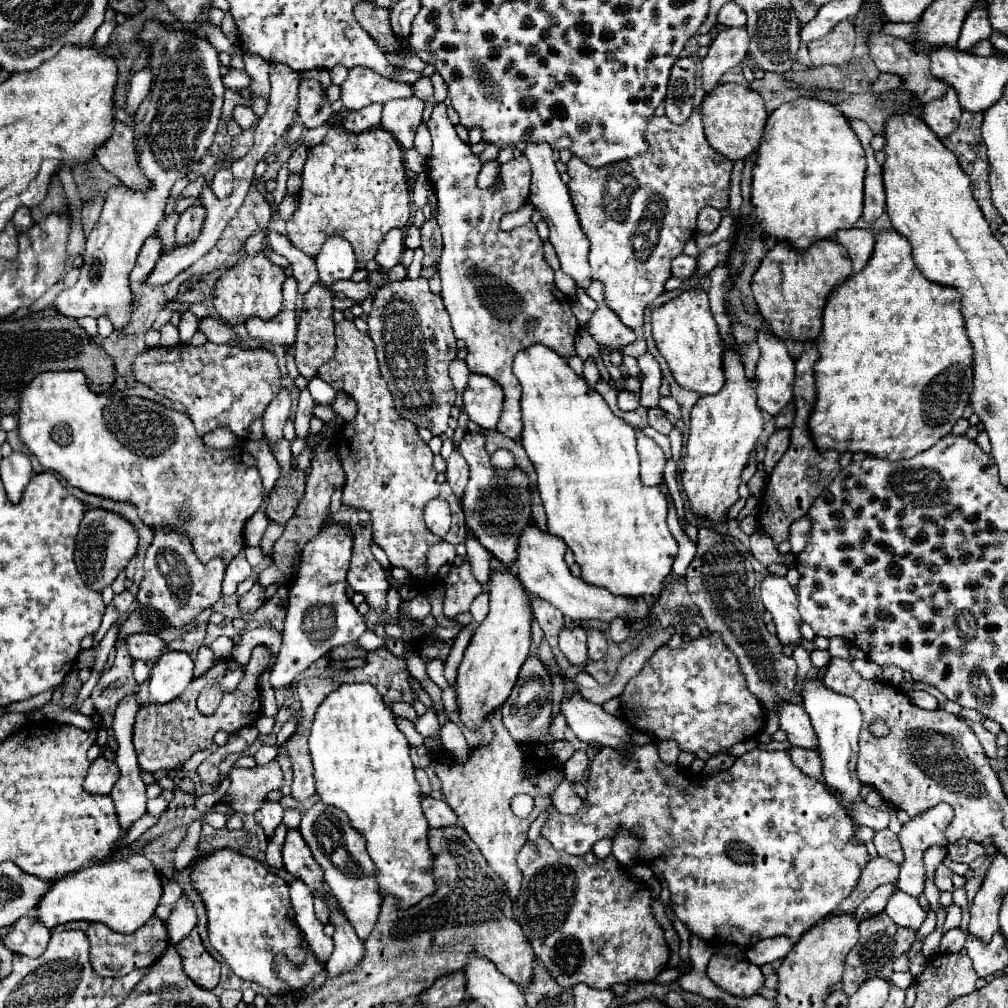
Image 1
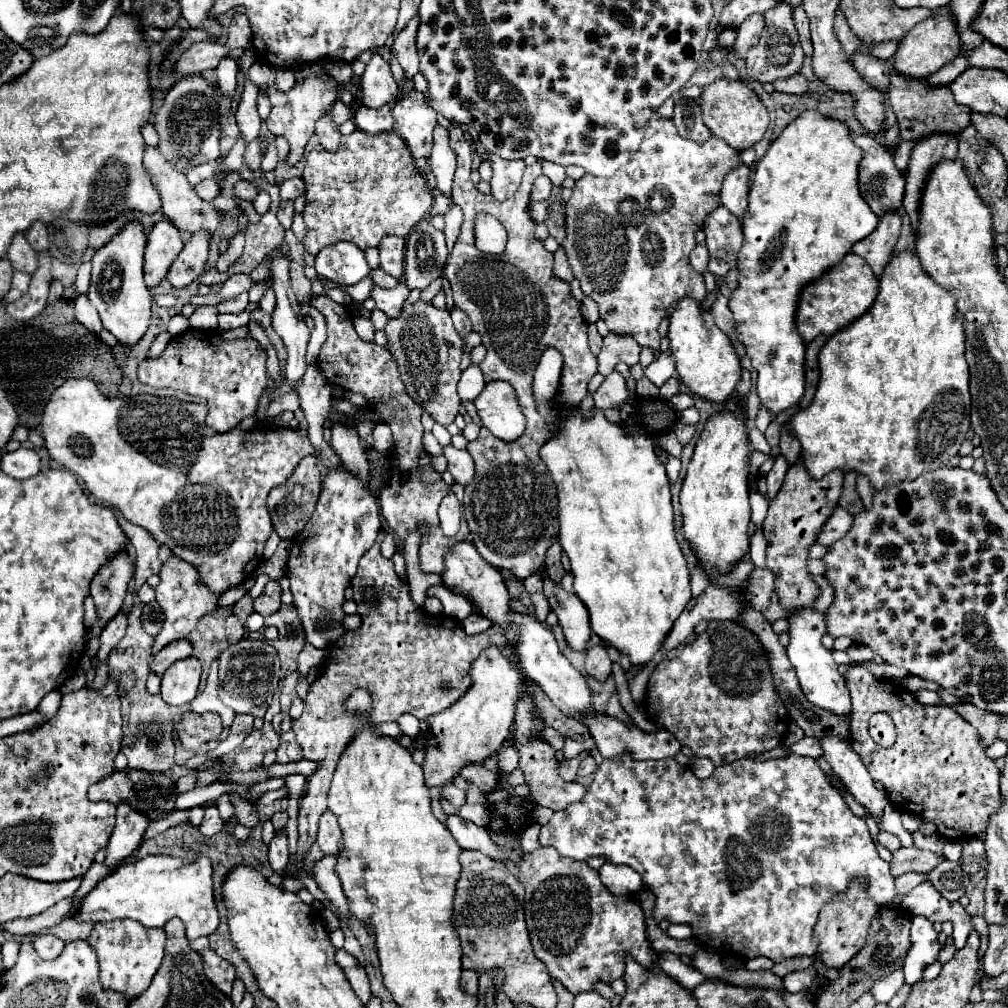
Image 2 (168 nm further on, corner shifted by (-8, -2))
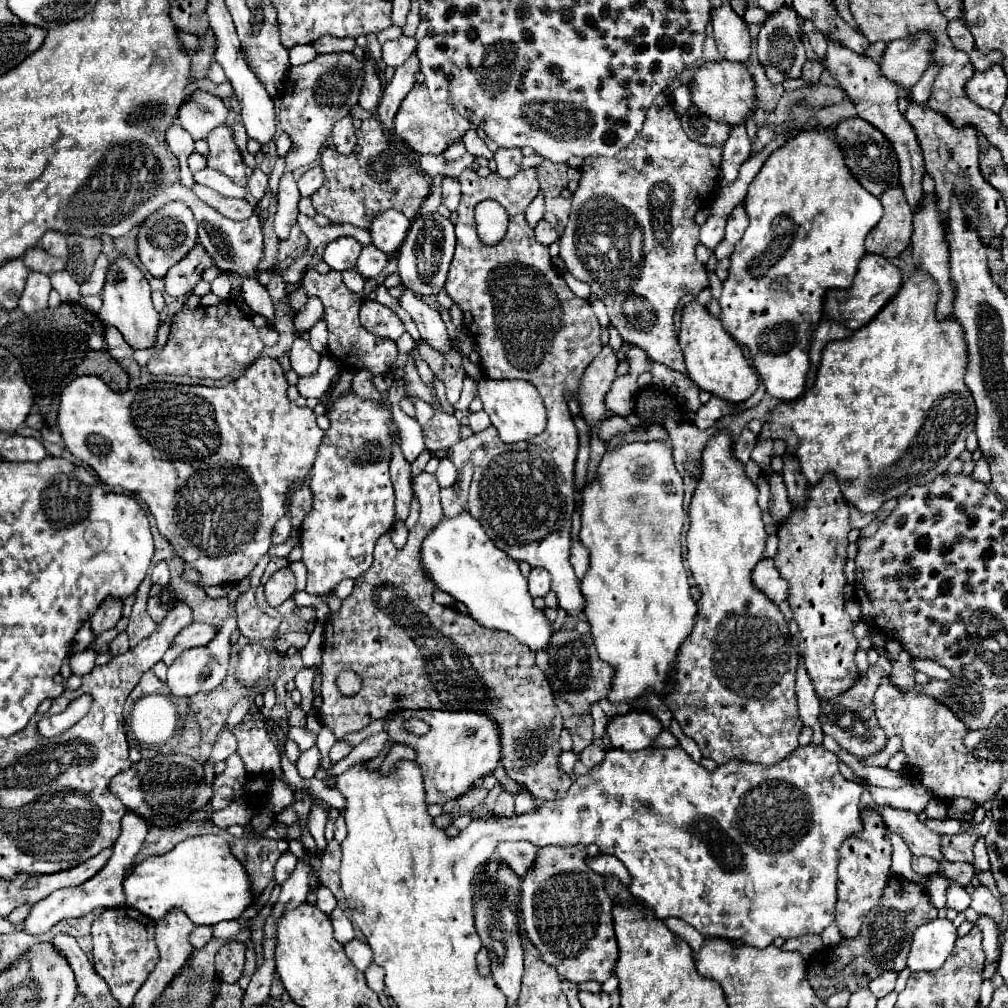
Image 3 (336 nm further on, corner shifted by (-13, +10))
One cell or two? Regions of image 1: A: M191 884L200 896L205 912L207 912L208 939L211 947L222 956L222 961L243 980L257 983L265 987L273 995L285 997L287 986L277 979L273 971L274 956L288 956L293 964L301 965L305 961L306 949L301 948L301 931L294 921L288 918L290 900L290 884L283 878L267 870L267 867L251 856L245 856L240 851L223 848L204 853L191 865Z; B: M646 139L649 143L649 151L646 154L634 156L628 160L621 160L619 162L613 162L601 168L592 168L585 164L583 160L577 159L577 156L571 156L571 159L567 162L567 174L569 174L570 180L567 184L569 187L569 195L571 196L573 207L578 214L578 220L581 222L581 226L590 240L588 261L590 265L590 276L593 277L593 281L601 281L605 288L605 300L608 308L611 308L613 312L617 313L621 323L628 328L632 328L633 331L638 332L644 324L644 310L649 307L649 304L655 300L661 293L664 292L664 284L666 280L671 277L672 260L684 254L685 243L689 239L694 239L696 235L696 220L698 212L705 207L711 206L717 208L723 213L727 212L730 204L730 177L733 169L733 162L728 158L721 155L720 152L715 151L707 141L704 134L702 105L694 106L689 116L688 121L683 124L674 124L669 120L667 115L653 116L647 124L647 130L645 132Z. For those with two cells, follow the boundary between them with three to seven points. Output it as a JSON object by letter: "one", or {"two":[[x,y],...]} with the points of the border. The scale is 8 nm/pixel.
{"A":"one","B":"one"}

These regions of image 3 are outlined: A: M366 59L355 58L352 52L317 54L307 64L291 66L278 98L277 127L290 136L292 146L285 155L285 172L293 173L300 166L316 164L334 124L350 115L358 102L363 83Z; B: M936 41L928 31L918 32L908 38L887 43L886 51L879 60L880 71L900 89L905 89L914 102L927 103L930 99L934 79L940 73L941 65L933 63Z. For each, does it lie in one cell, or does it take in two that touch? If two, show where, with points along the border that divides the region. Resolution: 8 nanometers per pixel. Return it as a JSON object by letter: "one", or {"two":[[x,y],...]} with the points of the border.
{"A":"one","B":{"two":[[932,62],[919,78],[907,93]]}}

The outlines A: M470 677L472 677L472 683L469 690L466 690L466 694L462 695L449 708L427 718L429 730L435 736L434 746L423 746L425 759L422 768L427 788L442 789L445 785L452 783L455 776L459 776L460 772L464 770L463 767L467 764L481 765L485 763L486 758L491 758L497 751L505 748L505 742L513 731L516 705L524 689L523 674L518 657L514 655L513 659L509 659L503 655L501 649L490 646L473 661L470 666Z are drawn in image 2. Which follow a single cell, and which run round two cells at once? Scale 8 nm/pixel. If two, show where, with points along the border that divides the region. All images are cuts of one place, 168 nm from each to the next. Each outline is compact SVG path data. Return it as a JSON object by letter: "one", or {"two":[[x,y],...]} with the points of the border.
{"A":"one"}

